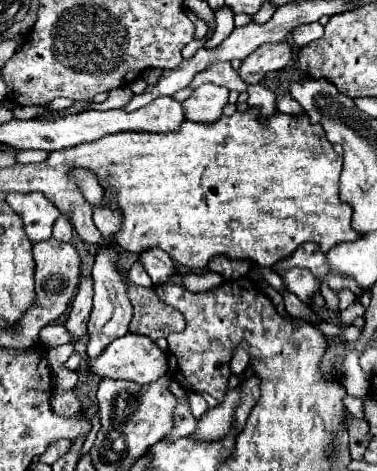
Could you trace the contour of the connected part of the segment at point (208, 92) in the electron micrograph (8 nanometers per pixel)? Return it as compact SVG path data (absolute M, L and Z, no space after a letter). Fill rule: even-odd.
M201 84L199 88L193 90L191 98L183 102L187 120L193 122L217 122L223 114L223 108L227 104L229 90L217 84Z

